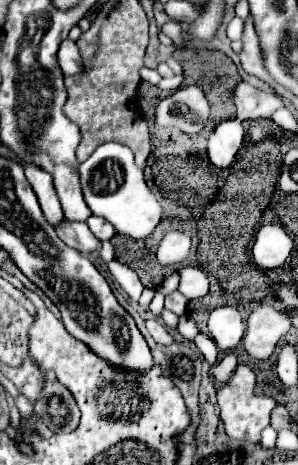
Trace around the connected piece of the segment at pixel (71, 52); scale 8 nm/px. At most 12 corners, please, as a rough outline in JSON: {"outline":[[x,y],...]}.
{"outline":[[63,40],[57,52],[65,76],[81,72],[81,56],[73,40]]}

